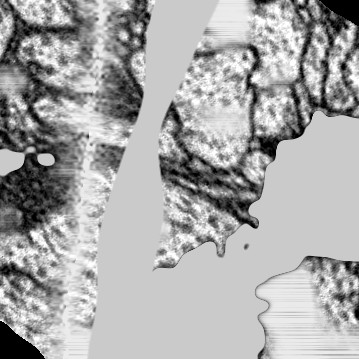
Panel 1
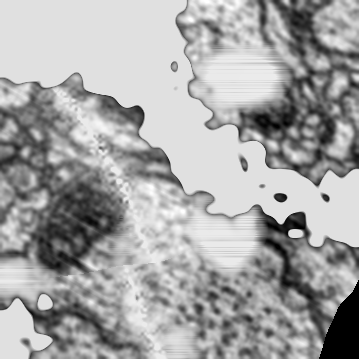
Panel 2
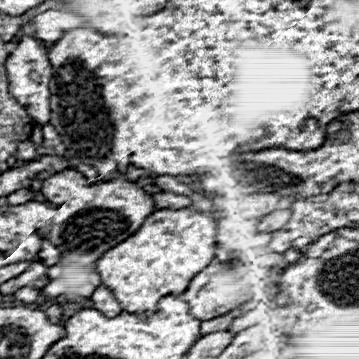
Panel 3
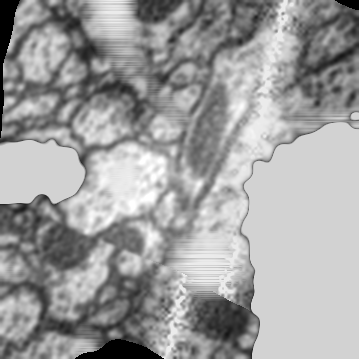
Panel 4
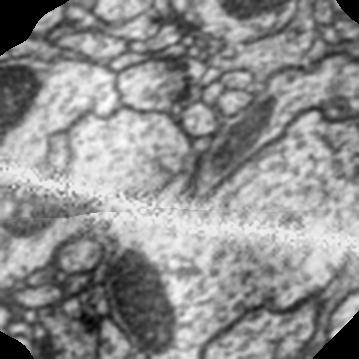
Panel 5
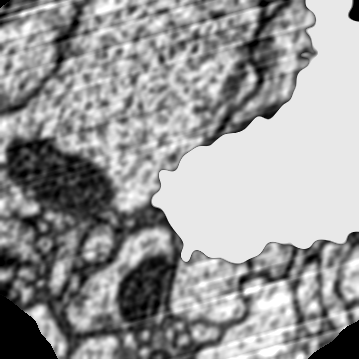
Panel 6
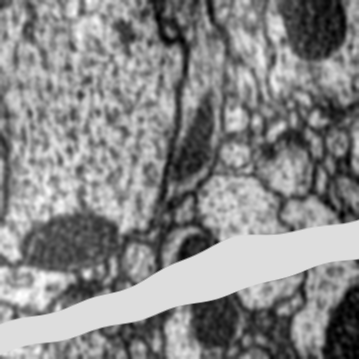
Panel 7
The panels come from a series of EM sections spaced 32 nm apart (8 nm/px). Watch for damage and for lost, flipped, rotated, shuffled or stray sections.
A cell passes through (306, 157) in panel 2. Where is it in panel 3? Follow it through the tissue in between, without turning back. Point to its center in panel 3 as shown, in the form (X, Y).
(271, 223)

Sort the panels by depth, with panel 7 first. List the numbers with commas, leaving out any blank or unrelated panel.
7, 4, 5, 3, 6, 1, 2

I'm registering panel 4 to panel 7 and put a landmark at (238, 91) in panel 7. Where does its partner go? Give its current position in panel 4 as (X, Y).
(194, 78)

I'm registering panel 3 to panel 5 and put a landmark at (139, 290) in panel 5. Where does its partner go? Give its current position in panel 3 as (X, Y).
(88, 121)

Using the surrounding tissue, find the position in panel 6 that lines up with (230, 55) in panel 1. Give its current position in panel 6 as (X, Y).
(222, 317)

